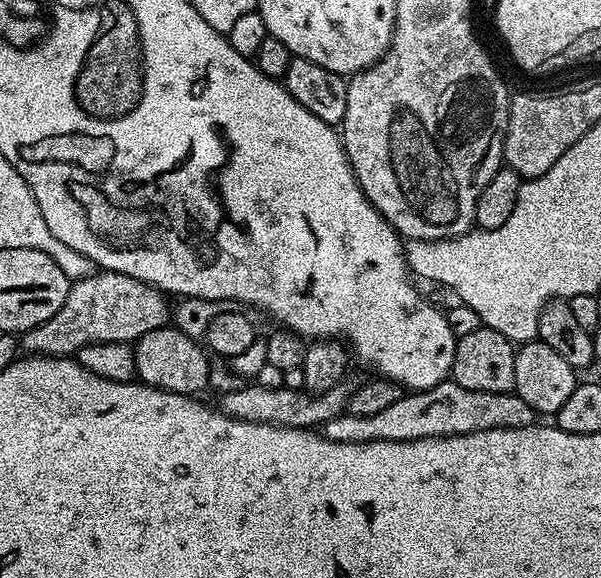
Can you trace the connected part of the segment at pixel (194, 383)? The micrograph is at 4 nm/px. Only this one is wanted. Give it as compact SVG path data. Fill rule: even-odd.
M164 325L145 333L135 340L133 350L138 382L150 387L195 397L200 394L198 391L206 389L207 382L211 379L208 352L201 346L200 340L185 337L185 333L181 333L174 325Z

